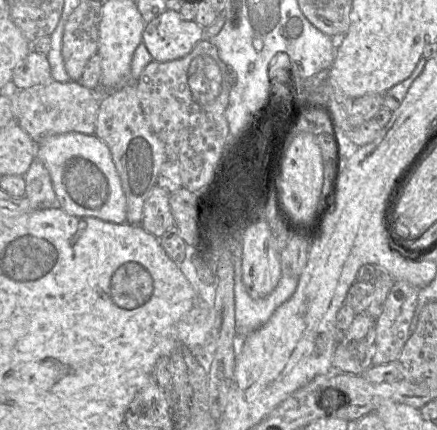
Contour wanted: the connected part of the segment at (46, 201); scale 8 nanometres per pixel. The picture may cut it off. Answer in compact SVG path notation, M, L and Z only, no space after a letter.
M35 159L28 171L22 176L25 180L25 195L38 209L57 205L57 198L48 170L44 164Z

